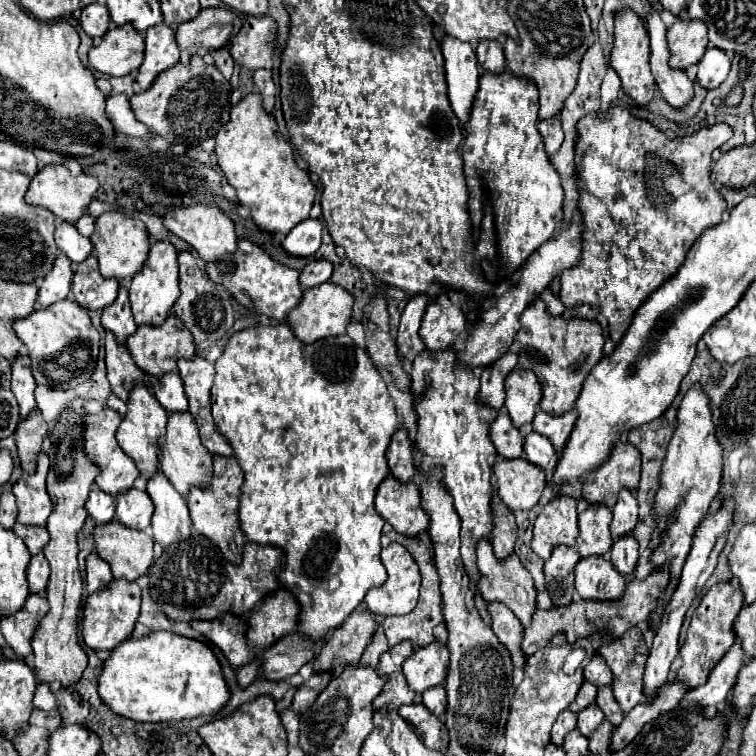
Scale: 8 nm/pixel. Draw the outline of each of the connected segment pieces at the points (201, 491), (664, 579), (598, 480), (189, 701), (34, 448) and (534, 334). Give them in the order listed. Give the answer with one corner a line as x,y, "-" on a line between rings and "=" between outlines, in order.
212,454
212,482
208,488
192,488
192,494
188,494
186,504
190,510
192,526
196,532
202,536
210,538
220,552
224,552
224,558
232,564
240,564
242,560
242,546
246,542
240,524
238,524
238,496
240,496
240,486
244,482
244,472
240,470
238,462
234,456
224,458
=
656,570
646,580
638,578
632,580
620,602
596,602
596,600
574,598
572,604
568,606
556,606
552,610
536,610
532,614
532,624
524,626
524,640
520,646
524,648
526,656
532,656
536,650
544,648
544,644
548,644
554,634
564,634
570,644
576,642
578,638
588,638
592,634
608,634
610,638
618,638
628,628
648,620
648,614
654,610
656,600
662,596
666,584
668,584
668,572
=
618,442
612,448
608,462
600,464
596,470
584,476
582,498
588,504
604,504
612,508
616,496
622,488
630,492
638,488
640,482
640,452
632,444
=
150,632
142,638
128,638
124,644
118,644
114,650
110,650
110,656
106,658
102,674
98,678
98,692
104,704
112,708
112,712
134,722
170,722
198,718
218,712
230,698
230,690
224,682
222,668
214,652
206,644
178,636
174,632
=
40,410
30,412
24,420
20,420
14,432
14,440
24,474
32,474
36,470
36,454
42,450
44,436
46,436
46,422
=
538,298
534,300
526,312
520,316
522,328
516,336
518,342
518,364
536,372
542,386
540,408
552,416
562,416
564,412
574,408
574,402
580,394
582,382
590,374
590,370
604,356
604,336
602,328
596,322
572,318
566,322
562,316
550,316
546,312
546,304

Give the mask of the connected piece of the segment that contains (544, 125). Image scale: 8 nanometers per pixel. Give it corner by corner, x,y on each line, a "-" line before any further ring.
558,116
538,122
538,132
540,132
540,136
544,136
544,148
546,148
548,156
554,156
562,144
562,140
564,140
562,124
560,124

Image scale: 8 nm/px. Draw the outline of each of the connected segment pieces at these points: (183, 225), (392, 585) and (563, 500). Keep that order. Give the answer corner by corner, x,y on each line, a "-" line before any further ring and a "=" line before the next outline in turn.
190,204
188,208
178,208
168,212
164,218
164,226
182,238
188,246
192,246
198,256
208,262
208,260
218,260
222,254
234,252
236,250
236,232
234,232
234,222
216,206
206,206
206,204
=
392,542
380,552
380,560
388,572
388,580
380,588
372,588
366,594
368,610
380,616
400,616
412,612
412,608
418,604
418,588
420,588
420,572
416,568
416,562
408,550
404,550
402,544
=
556,496
550,500
534,522
532,550
548,560
552,548
566,544
574,546
578,538
576,502
570,496

